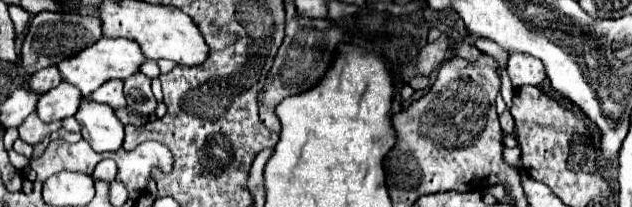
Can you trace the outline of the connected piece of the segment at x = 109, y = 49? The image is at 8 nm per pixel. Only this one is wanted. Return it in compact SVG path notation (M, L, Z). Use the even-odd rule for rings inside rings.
M100 38L98 44L92 44L92 46L84 48L82 52L78 52L76 56L62 60L58 64L58 70L60 70L60 76L64 82L74 84L82 92L82 96L90 96L106 80L112 80L112 78L124 80L126 76L132 76L140 68L142 62L144 62L144 56L142 56L138 44L134 44L130 40L122 40L122 38L114 38L114 40Z

